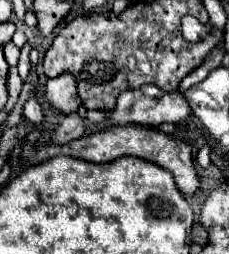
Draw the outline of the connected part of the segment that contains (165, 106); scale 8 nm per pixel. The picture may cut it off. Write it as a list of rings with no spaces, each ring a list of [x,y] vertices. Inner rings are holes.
[[[143,84],[141,88],[135,90],[125,90],[119,94],[119,100],[111,112],[111,116],[105,116],[103,110],[89,110],[87,118],[99,126],[109,126],[109,124],[155,124],[161,126],[163,122],[181,122],[189,118],[191,108],[181,92],[165,92],[157,88],[155,84]]]

